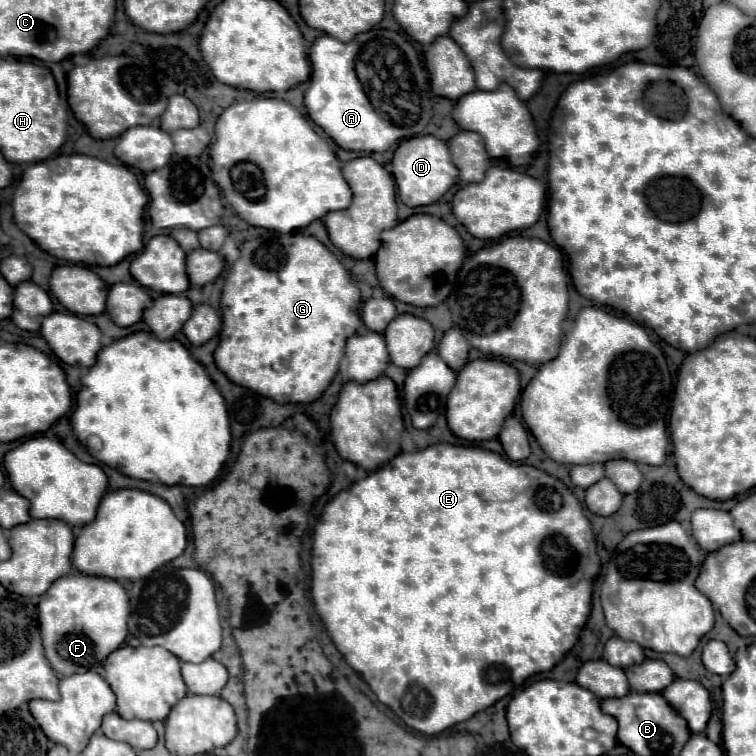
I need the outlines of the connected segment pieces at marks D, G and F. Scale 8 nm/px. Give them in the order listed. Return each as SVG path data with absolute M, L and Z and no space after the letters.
M433 135L411 137L401 141L393 155L391 165L393 165L393 177L399 189L399 197L407 207L431 205L439 201L457 183L457 167L449 157L449 147L445 141Z
M275 235L273 251L257 251L257 241L249 241L241 249L241 257L231 265L221 293L223 329L219 347L213 353L215 363L235 385L277 403L313 403L335 377L347 337L357 333L361 325L359 289L341 261L311 235Z
M83 573L59 577L47 589L45 597L41 595L37 611L45 657L61 675L85 673L99 667L105 657L119 649L127 639L129 595L115 579Z

